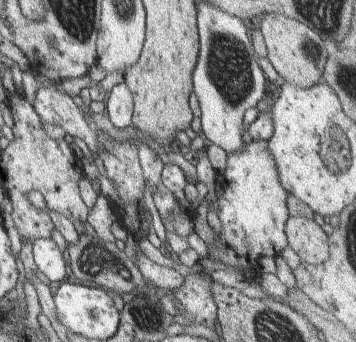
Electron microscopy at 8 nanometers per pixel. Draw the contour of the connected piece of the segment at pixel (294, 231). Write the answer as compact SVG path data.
M289 216L284 229L289 247L299 255L302 263L316 266L328 260L328 236L314 219Z

